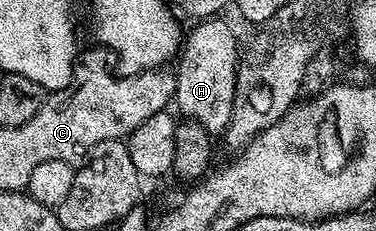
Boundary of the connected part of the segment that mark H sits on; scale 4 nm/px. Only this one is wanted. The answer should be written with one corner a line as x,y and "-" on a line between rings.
220,17
202,19
189,34
186,35
179,53
179,68
175,70
176,90
174,103
183,112
186,119
199,122
210,135
219,136
233,120
235,86
237,85
237,65
239,63
239,48
232,28

